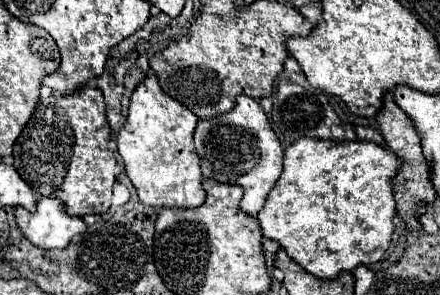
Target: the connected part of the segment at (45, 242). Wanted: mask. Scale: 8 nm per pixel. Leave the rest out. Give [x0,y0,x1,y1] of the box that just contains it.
[16,198,86,248]

